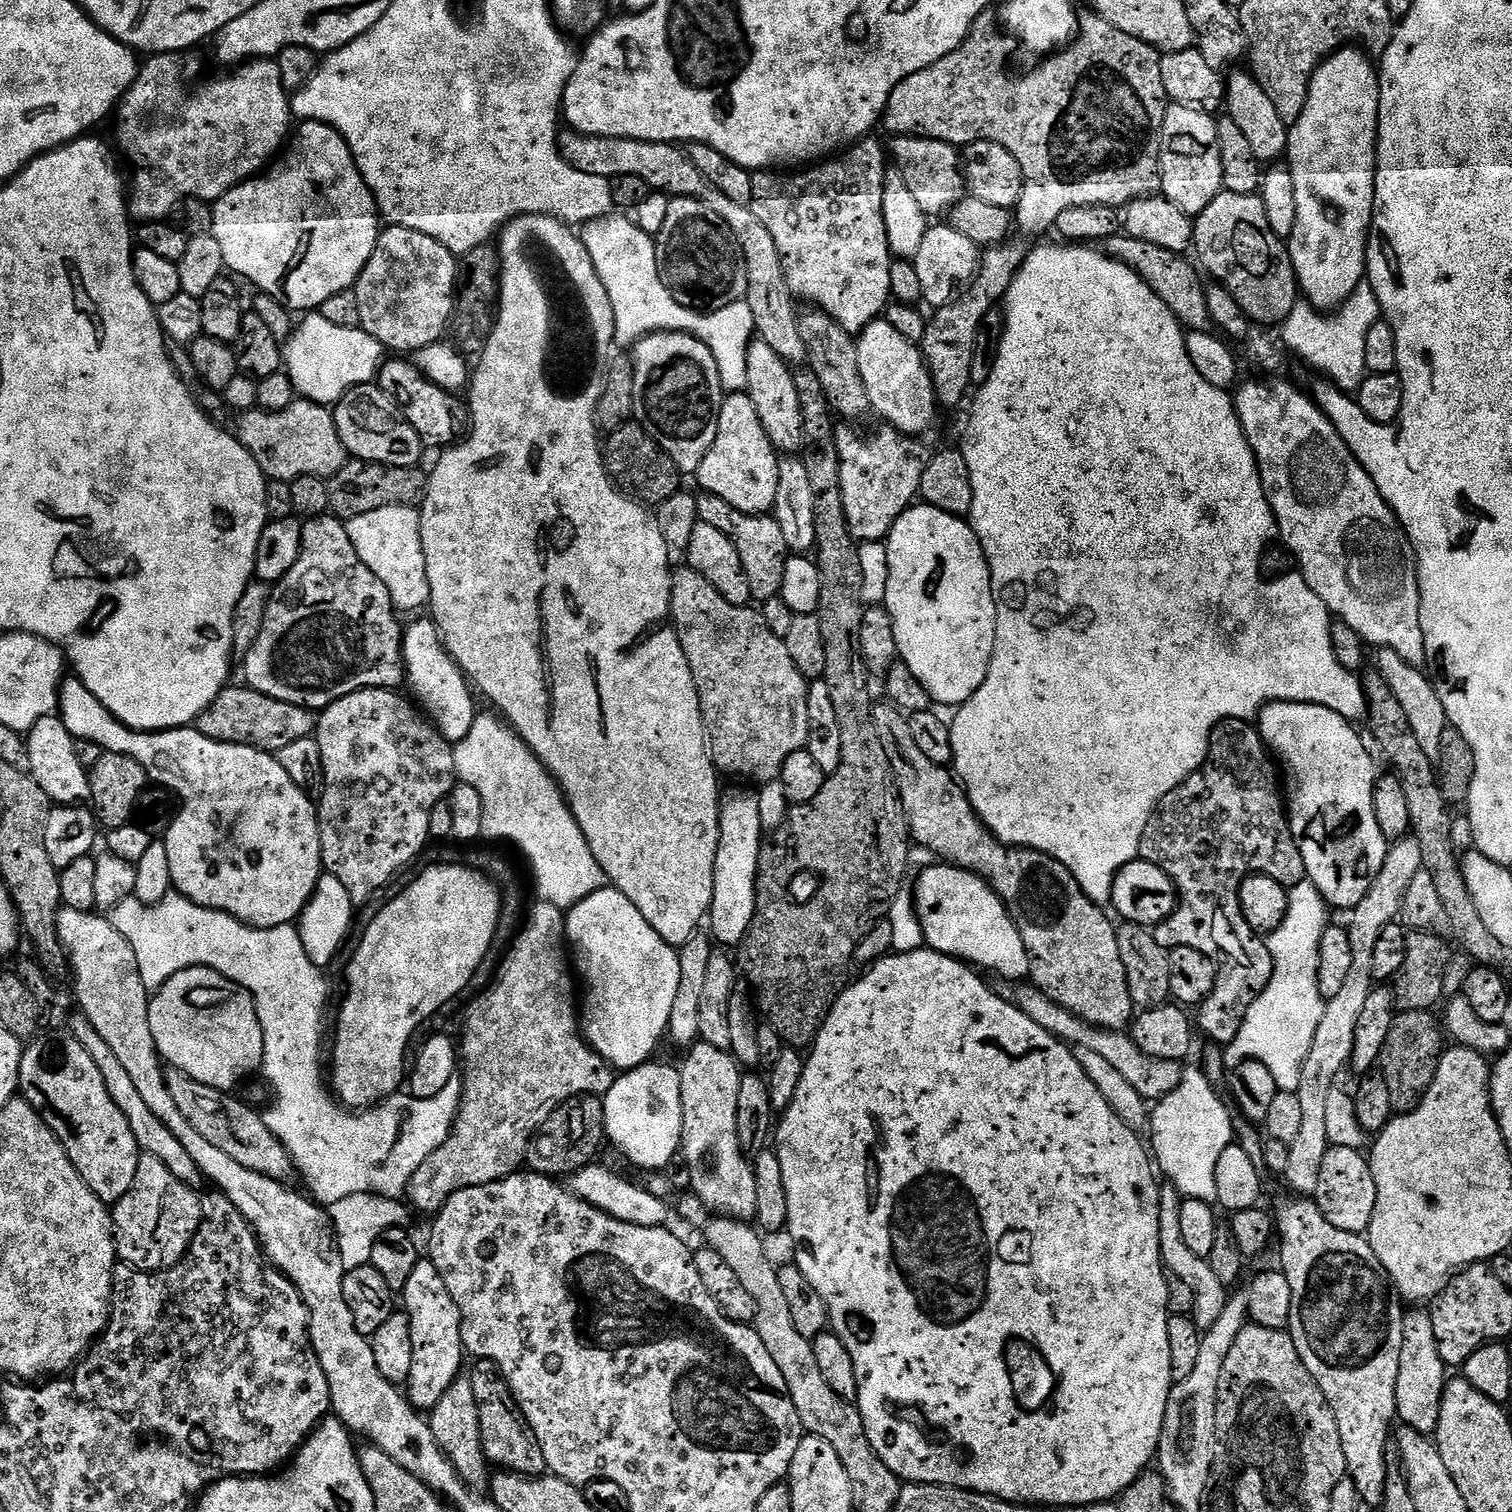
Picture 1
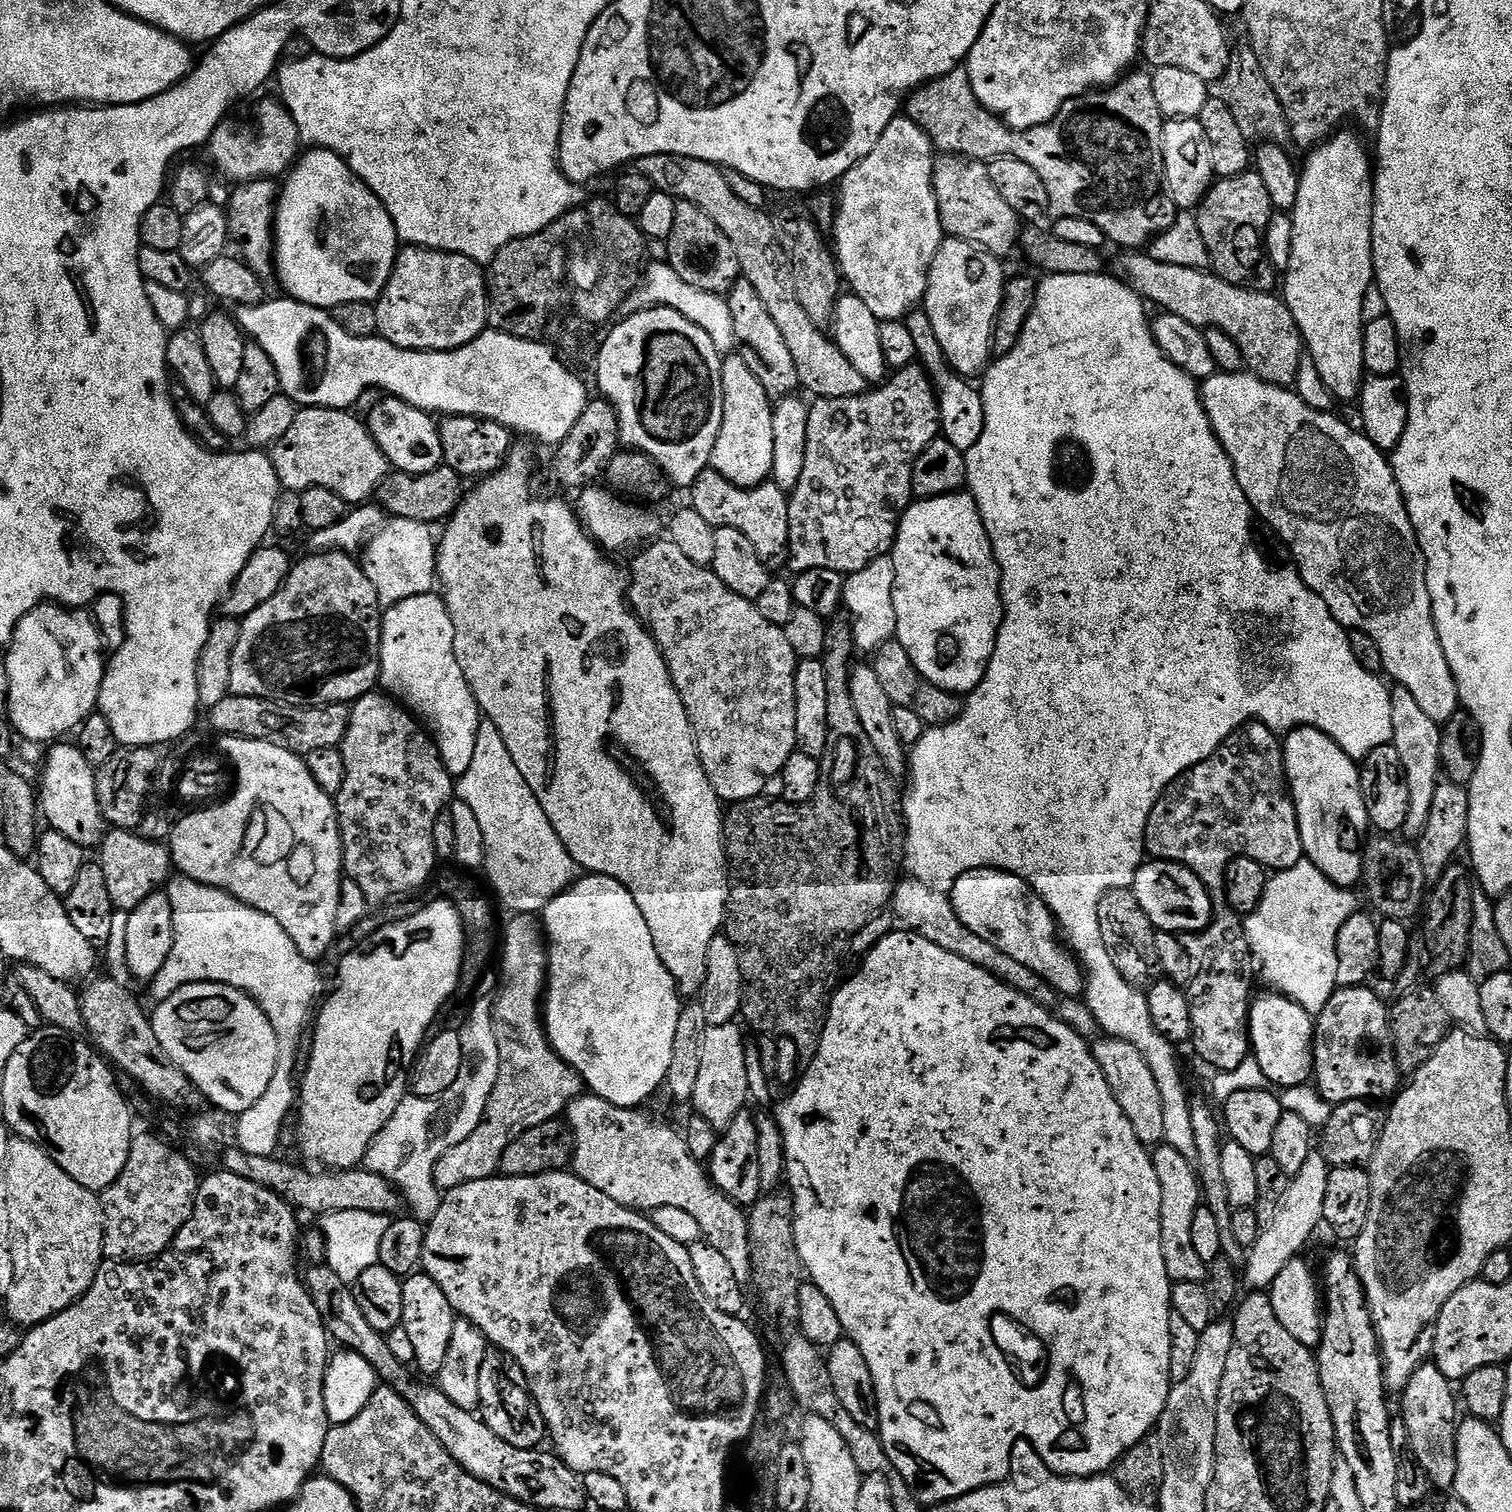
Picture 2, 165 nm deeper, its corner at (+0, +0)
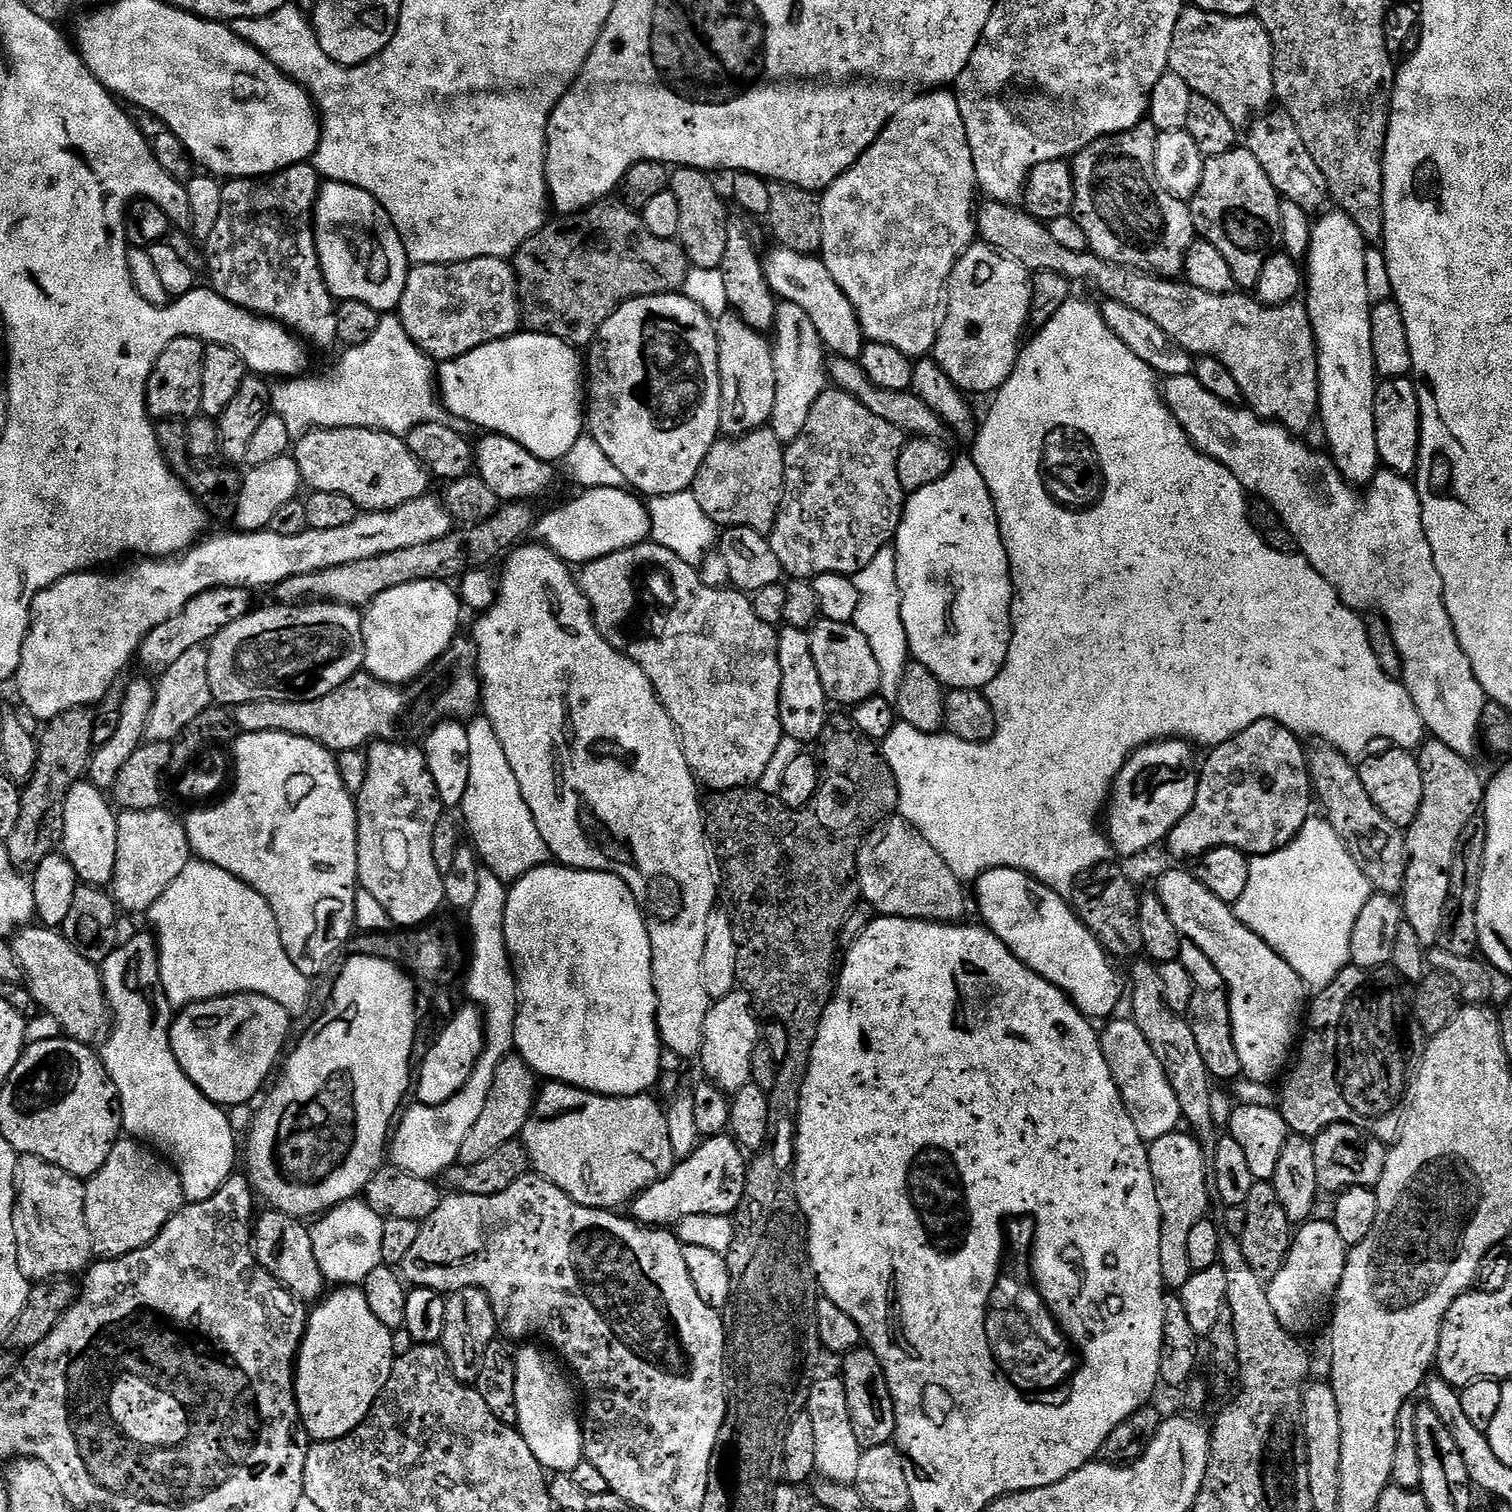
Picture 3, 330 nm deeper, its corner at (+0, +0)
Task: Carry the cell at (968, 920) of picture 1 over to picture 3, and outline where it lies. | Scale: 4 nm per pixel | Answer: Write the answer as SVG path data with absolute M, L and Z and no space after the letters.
M990 868L976 877L974 887L974 904L980 907L983 927L989 928L1027 968L1062 990L1089 1020L1104 1022L1117 1015L1120 980L1112 969L1113 961L1061 893L1013 868Z

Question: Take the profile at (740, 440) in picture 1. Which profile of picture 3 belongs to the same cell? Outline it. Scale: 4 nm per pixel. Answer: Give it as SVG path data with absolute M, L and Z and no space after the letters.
M727 314L715 321L718 342L718 374L720 375L720 431L725 437L745 436L765 427L771 421L774 410L774 358L769 339L756 332L741 316Z

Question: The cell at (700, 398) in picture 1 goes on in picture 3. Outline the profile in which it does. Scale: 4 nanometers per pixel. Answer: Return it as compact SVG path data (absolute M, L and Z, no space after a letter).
M681 294L666 296L643 296L637 300L626 300L620 309L602 326L602 330L592 341L586 356L586 428L602 446L602 454L622 470L622 478L629 489L635 490L641 497L669 496L691 489L694 478L698 474L698 466L710 454L710 450L720 431L720 375L718 374L718 342L714 320L705 314L701 306L696 306L690 298Z

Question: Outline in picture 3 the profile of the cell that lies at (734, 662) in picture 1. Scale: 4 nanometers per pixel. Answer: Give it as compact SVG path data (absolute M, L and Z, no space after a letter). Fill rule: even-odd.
M651 542L635 544L632 548L618 550L614 554L608 554L606 558L600 558L583 565L578 572L578 583L580 591L590 602L592 617L602 634L602 638L606 638L606 642L610 642L619 652L629 656L646 674L646 678L650 678L662 706L668 711L673 722L676 723L676 731L680 734L682 750L686 754L686 762L696 776L697 785L703 786L705 789L708 787L709 793L712 794L759 785L762 774L766 774L766 766L770 766L770 758L774 758L774 750L778 750L778 746L785 735L780 721L782 666L778 666L778 632L775 627L767 625L766 622L762 622L758 618L758 615L755 614L753 601L745 593L733 590L731 587L711 588L706 586L706 582L702 582L699 571L693 565L682 562L682 558L678 558L678 554L674 554L674 550L666 550L666 546ZM647 572L652 572L652 596L656 599L656 613L652 616L652 625L644 624L639 628L638 625L632 624L628 628L628 623L631 622L632 615L636 612L636 583L639 582L640 576L646 575ZM668 590L674 590L674 594L678 598L677 602L669 599Z

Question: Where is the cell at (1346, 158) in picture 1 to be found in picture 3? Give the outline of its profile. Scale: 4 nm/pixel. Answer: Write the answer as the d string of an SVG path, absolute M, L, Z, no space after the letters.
M1325 211L1319 217L1321 220L1313 223L1306 257L1306 303L1320 367L1318 418L1325 423L1326 448L1336 469L1349 484L1367 486L1381 467L1378 442L1374 438L1374 394L1378 377L1374 350L1370 346L1373 302L1370 290L1366 290L1368 248L1362 230L1354 226L1352 219L1345 212L1331 211Z

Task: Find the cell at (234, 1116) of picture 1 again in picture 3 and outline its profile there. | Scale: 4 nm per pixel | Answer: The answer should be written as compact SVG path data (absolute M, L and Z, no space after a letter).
M43 926L21 928L10 943L18 958L24 980L37 1006L47 1015L58 1018L60 1031L67 1039L89 1046L105 1039L110 1028L110 1009L104 997L104 977L97 965L86 962L63 931Z

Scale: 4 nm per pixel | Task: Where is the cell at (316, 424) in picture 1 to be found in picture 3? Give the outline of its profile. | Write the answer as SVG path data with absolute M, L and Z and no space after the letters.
M313 428L294 444L294 459L305 489L326 494L343 494L364 512L394 510L429 491L430 473L408 448L407 439L369 428Z

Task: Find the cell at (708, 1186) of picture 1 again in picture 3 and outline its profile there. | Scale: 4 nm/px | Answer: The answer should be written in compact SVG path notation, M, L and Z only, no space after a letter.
M734 990L726 994L722 999L715 1001L706 1014L704 1037L698 1057L698 1063L704 1067L703 1075L724 1093L731 1094L742 1090L742 1086L752 1083L750 1062L761 1040L762 1024L747 992Z

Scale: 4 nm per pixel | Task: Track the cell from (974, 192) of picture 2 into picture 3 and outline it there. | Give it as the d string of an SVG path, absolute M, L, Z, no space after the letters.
M988 200L979 205L978 236L989 248L996 249L1009 260L1016 260L1028 269L1029 273L1053 272L1062 274L1073 282L1096 280L1096 288L1104 300L1122 302L1122 306L1138 310L1138 314L1146 314L1146 318L1150 318L1150 322L1154 322L1158 330L1166 333L1179 348L1185 348L1187 352L1192 353L1193 357L1208 356L1226 366L1226 370L1234 374L1234 382L1238 382L1242 390L1244 404L1263 420L1280 424L1293 434L1302 434L1310 422L1317 419L1320 403L1320 367L1307 303L1293 302L1268 306L1248 294L1206 294L1206 290L1198 290L1193 284L1181 282L1176 278L1161 278L1140 272L1136 268L1111 264L1089 251L1066 250L1050 235L1047 223L1036 220L1019 207L1000 204L997 200Z

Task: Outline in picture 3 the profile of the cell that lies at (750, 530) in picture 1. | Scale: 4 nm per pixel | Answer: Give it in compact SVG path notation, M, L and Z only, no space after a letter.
M771 426L759 428L745 436L717 439L702 466L698 466L698 474L690 489L692 496L698 498L698 506L702 506L702 514L706 514L706 518L710 518L721 529L749 528L755 532L771 533L784 497L785 447L785 441L774 434Z

